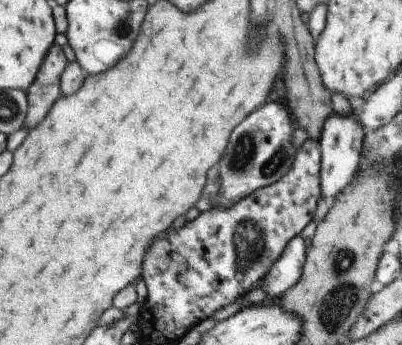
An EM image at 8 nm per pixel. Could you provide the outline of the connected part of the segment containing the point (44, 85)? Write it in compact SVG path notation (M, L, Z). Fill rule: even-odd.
M53 43L43 56L39 72L26 88L27 108L24 124L27 131L35 128L59 96L59 79L67 60L63 50Z

